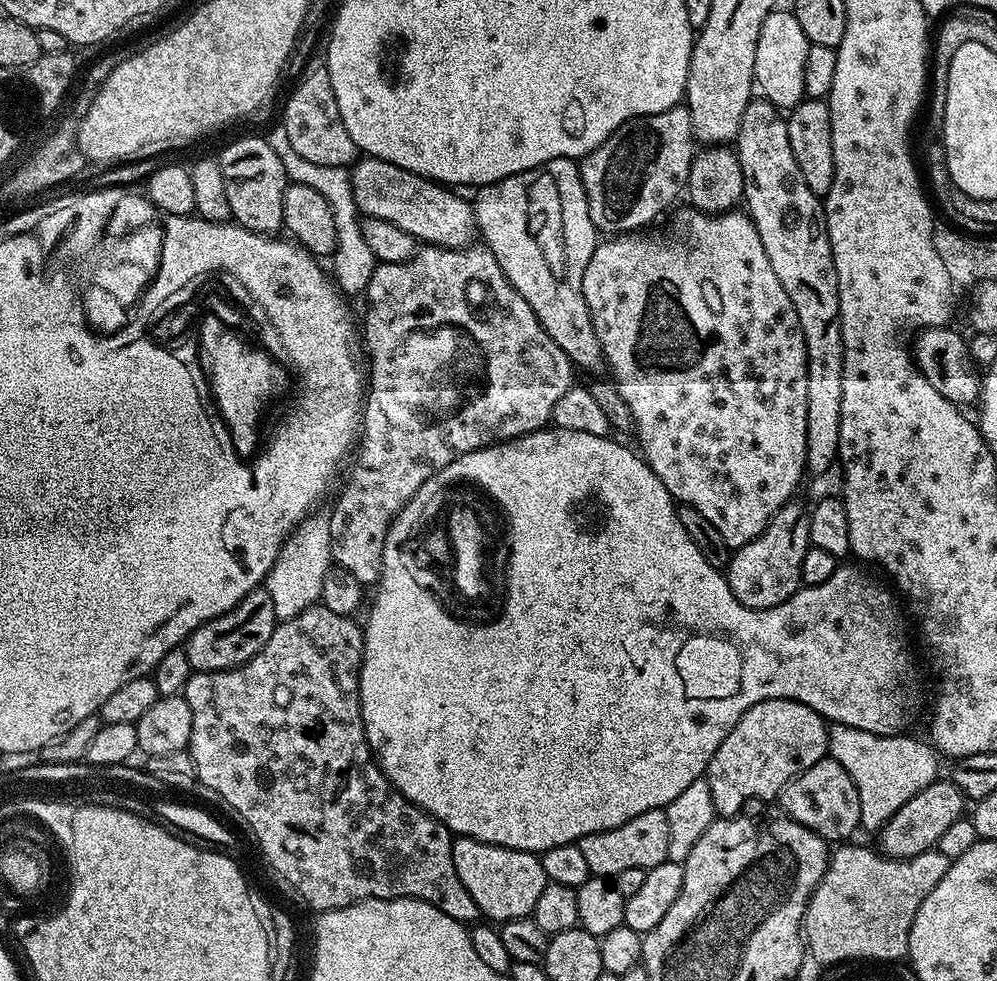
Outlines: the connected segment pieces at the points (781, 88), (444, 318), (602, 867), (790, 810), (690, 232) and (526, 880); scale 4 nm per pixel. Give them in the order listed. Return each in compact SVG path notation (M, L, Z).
M774 10L762 22L762 34L758 34L758 50L754 50L754 78L758 92L763 99L781 110L791 110L799 106L806 97L806 54L808 39L802 34L802 26L798 26L795 11L780 12Z
M420 246L417 247L413 256L406 261L399 261L396 264L377 263L374 274L370 278L370 286L366 293L366 299L368 299L368 313L364 316L364 344L368 347L368 354L372 362L372 374L370 372L366 378L366 407L362 412L362 439L358 444L358 452L360 448L360 468L356 469L349 476L344 490L336 500L336 505L333 506L332 512L329 511L327 513L327 517L330 522L330 550L332 551L333 565L342 570L350 570L350 574L354 574L354 578L358 578L360 584L372 586L375 585L380 578L380 571L382 570L382 550L386 546L386 534L390 530L394 518L402 510L402 506L406 506L406 502L410 502L410 498L414 498L414 494L418 494L422 482L426 482L426 478L438 474L438 470L442 470L442 466L450 466L450 462L454 462L458 458L462 458L474 450L488 448L491 444L503 444L504 441L512 440L515 436L525 436L531 432L540 431L541 428L545 427L545 425L551 421L552 411L554 410L555 403L558 402L558 398L562 398L562 394L566 394L566 390L573 387L574 380L572 380L572 372L574 373L574 366L566 358L566 354L562 354L562 350L556 345L554 338L550 338L550 334L546 334L546 330L542 330L542 326L538 322L534 310L530 310L530 302L526 302L526 298L522 298L522 294L518 294L518 290L514 290L514 286L510 286L506 274L502 274L502 266L498 266L494 254L483 246L469 246L466 248Z
M655 808L638 814L638 818L630 818L630 822L622 822L622 826L614 826L614 830L586 834L578 843L593 876L614 878L622 870L647 870L669 860L670 825L665 809Z
M831 758L819 760L810 766L810 770L800 773L784 787L778 800L784 803L783 811L787 815L793 816L799 824L811 832L817 832L829 842L847 841L851 837L848 835L861 827L858 790L850 774L846 774L844 767Z
M731 210L720 212L716 215L705 215L699 211L693 211L692 217L684 224L684 240L688 244L675 244L672 240L655 240L648 234L616 234L605 242L597 243L594 254L590 254L590 263L586 265L586 274L582 274L582 294L586 298L586 306L590 306L590 318L594 322L594 330L598 334L598 342L604 351L604 363L607 371L612 371L611 379L615 381L616 390L621 395L622 401L630 408L630 414L636 423L634 431L635 438L640 439L639 451L645 460L654 470L654 474L666 486L666 490L671 494L677 505L689 504L694 506L714 525L714 530L722 534L722 538L728 543L729 549L735 550L746 546L756 536L762 534L762 530L768 524L768 519L777 512L784 504L793 499L796 487L800 484L800 479L806 476L806 346L804 345L804 335L798 322L798 314L794 314L794 302L790 302L786 290L782 290L782 282L778 282L778 277L774 275L774 270L770 270L770 258L766 258L766 250L762 250L762 238L758 238L758 230L754 226L752 217L747 211Z
M456 836L452 842L454 870L478 906L481 917L492 922L523 920L531 917L542 890L550 883L542 870L540 856L534 852L510 850L474 838Z

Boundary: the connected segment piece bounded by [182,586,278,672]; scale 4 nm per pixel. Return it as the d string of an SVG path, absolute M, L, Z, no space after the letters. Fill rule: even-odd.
M261 586L250 590L250 594L246 594L246 598L242 598L242 602L238 602L238 606L234 606L226 614L198 626L198 630L188 635L182 647L186 658L190 658L193 672L230 670L254 658L254 654L258 654L258 650L262 650L266 642L270 642L270 634L274 634L277 623L274 602L267 587Z

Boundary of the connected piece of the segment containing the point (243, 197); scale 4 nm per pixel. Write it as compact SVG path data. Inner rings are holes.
M263 135L244 136L226 145L218 153L218 159L222 166L222 178L226 178L226 198L230 198L232 220L264 236L279 233L284 228L282 198L290 181L267 139Z

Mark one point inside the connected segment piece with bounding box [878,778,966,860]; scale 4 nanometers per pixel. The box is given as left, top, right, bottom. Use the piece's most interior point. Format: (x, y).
(928, 816)

